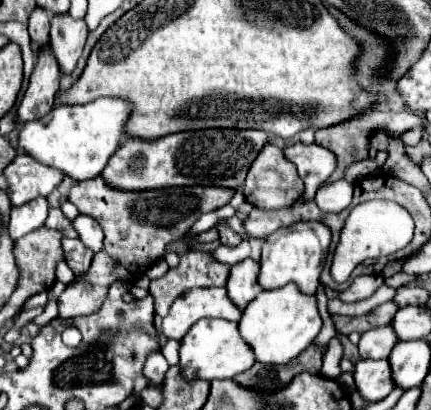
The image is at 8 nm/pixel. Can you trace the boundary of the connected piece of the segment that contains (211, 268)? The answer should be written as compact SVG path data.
M190 251L180 255L180 263L168 269L160 279L150 281L150 293L154 297L154 307L160 317L168 315L170 303L188 289L194 287L224 287L230 275L230 267L216 263L212 253Z

